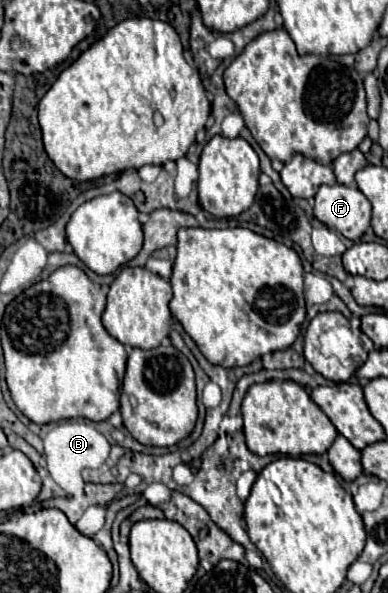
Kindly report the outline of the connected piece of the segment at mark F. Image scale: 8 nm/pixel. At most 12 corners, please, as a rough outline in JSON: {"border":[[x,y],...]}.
{"border":[[321,185],[321,223],[359,241],[371,203],[355,185]]}

